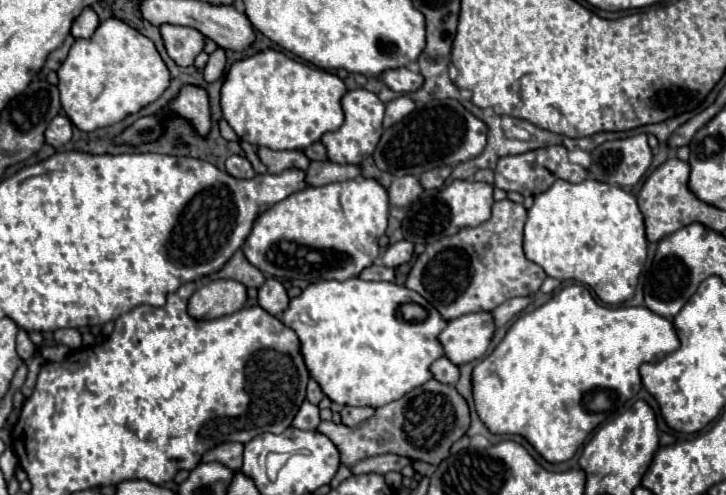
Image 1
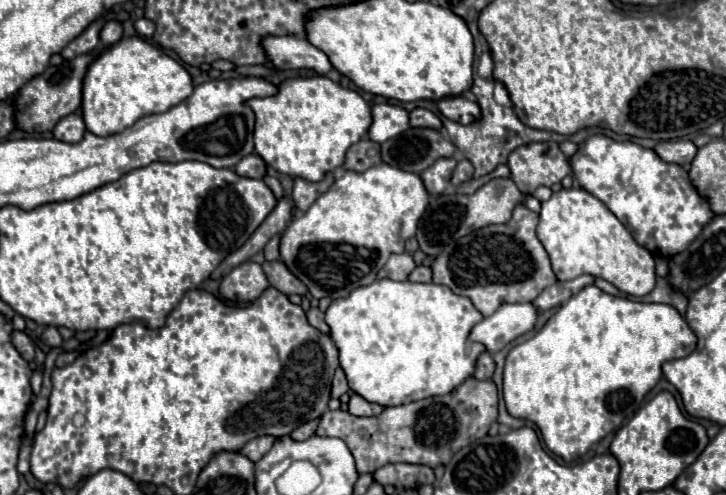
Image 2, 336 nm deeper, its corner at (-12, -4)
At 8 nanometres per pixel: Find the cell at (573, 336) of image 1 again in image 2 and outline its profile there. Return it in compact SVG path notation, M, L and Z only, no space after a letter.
M586 286L562 304L540 332L510 350L504 366L504 402L510 416L530 420L540 428L548 450L572 462L590 444L602 440L612 428L616 432L638 412L644 396L660 380L666 360L684 358L694 350L696 336L676 308L642 304L610 296L596 286Z

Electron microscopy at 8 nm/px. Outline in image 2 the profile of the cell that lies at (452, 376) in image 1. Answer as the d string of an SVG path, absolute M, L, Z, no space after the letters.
M488 352L480 354L478 362L476 362L476 370L474 370L474 378L476 380L490 380L494 374L494 360Z

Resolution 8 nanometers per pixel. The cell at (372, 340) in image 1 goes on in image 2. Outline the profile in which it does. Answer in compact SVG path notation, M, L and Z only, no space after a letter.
M388 278L374 280L368 286L352 290L346 298L336 298L326 310L326 324L330 326L330 338L334 340L340 352L340 366L346 374L348 386L368 402L388 406L402 406L416 400L424 400L438 394L452 392L474 372L478 354L484 352L484 346L472 342L472 360L470 360L470 342L468 332L484 316L474 308L474 304L456 296L450 288L440 284L416 284L416 282L394 282Z

